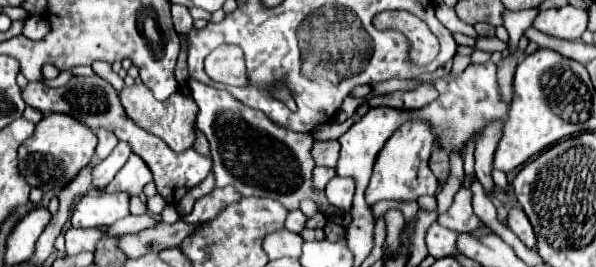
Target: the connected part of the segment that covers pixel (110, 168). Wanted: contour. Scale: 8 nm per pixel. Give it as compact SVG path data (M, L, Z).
M120 141L120 143L114 147L114 151L112 151L106 159L94 163L92 187L104 189L104 187L114 179L114 175L120 171L120 167L128 161L128 155L130 155L130 153L132 153L130 145L124 143L124 141Z

